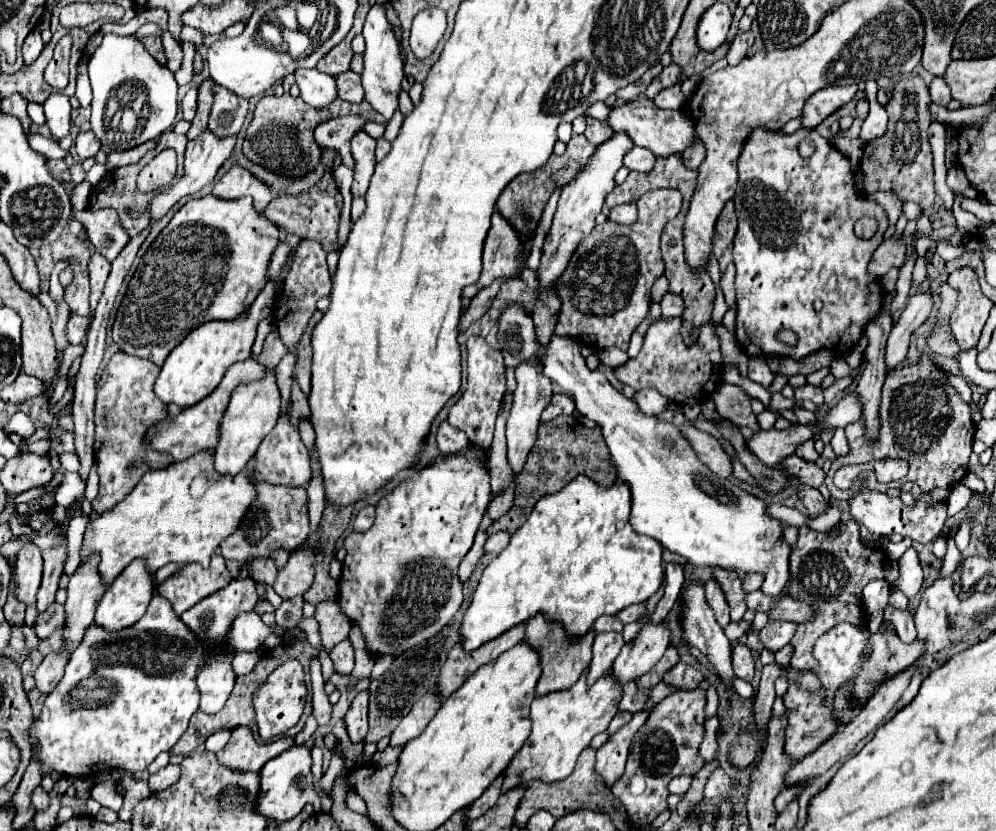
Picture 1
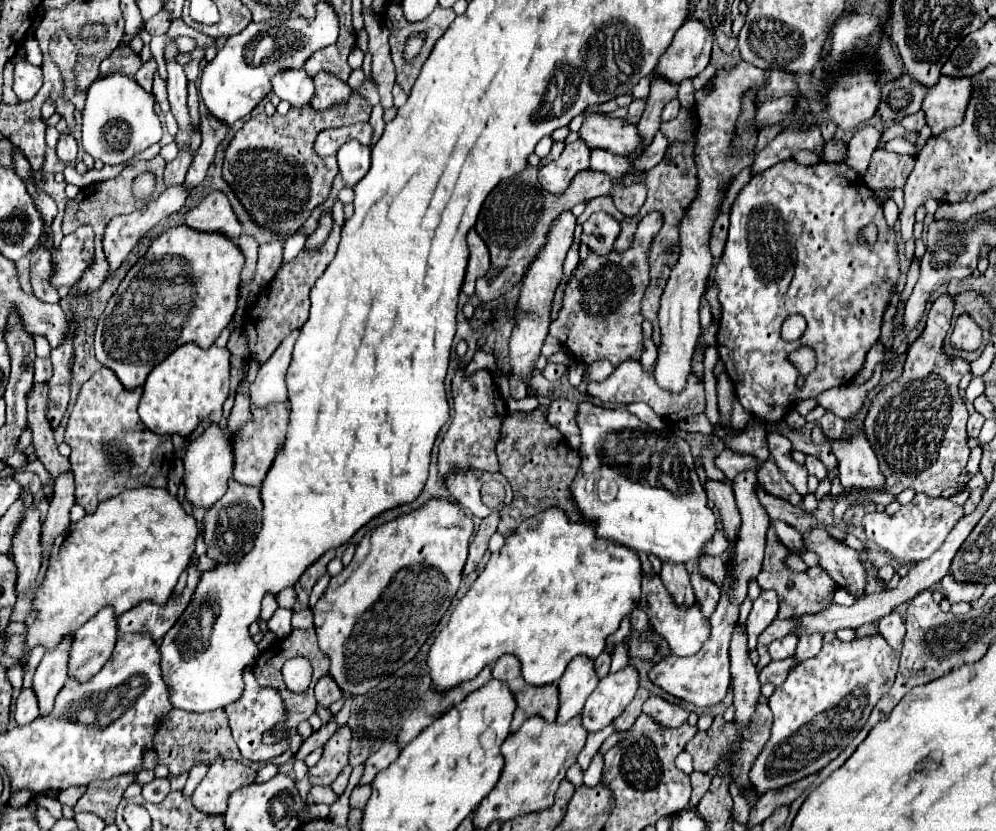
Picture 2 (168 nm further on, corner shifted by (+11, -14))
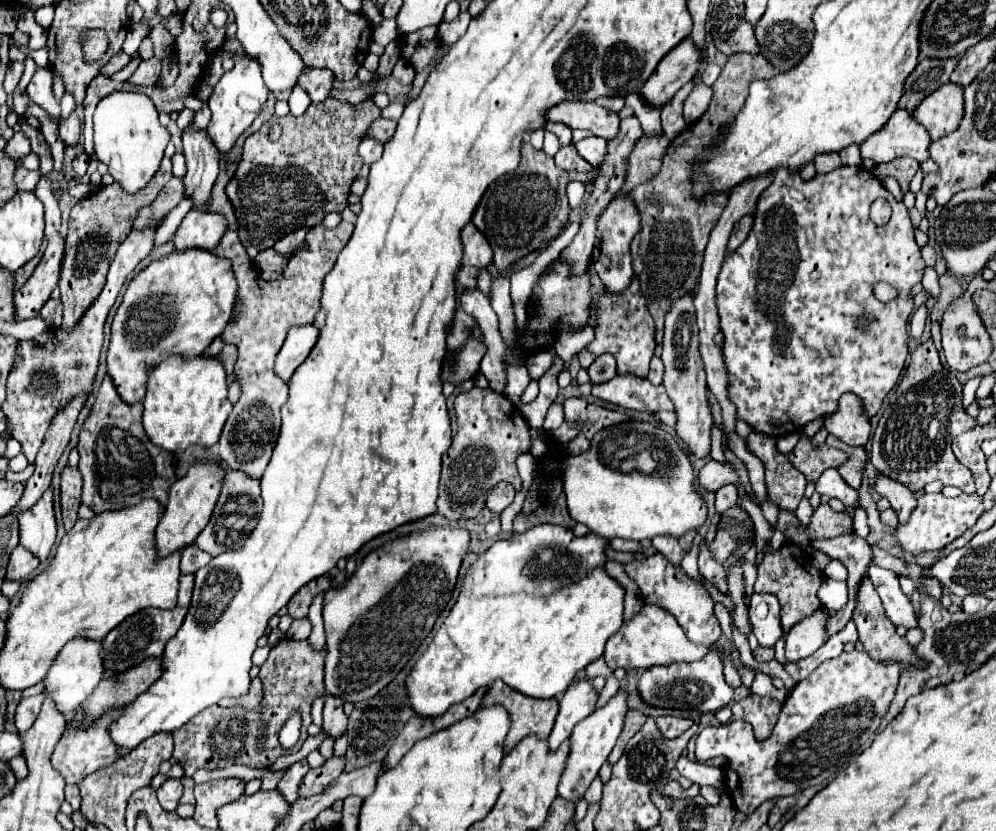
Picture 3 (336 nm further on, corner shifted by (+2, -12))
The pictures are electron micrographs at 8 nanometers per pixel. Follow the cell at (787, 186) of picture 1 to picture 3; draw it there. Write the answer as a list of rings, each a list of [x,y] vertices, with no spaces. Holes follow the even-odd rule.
[[[839,166],[839,170],[831,170],[827,174],[815,174],[811,180],[803,180],[799,174],[789,174],[789,170],[779,170],[775,174],[773,184],[759,196],[753,218],[755,218],[753,230],[749,232],[745,242],[733,254],[727,256],[727,260],[721,266],[721,274],[717,278],[717,308],[719,308],[719,316],[721,316],[721,332],[725,336],[723,356],[725,356],[725,366],[729,370],[731,400],[737,406],[739,418],[749,422],[753,426],[753,430],[779,438],[779,436],[801,430],[807,422],[811,422],[819,416],[827,416],[827,414],[835,412],[837,400],[843,392],[857,394],[865,404],[865,412],[869,416],[873,416],[881,408],[881,402],[887,396],[887,392],[897,384],[897,378],[903,370],[903,364],[907,358],[907,340],[909,340],[907,324],[909,324],[909,316],[913,312],[913,300],[911,300],[909,292],[917,282],[921,282],[921,276],[925,270],[925,262],[921,258],[919,246],[915,244],[913,224],[909,220],[905,204],[897,202],[885,190],[885,186],[869,170],[865,170],[861,166]],[[877,198],[885,198],[893,208],[893,216],[885,226],[877,226],[869,218],[869,206]],[[877,282],[891,284],[893,288],[897,288],[899,296],[887,304],[879,302],[873,292],[873,286]]]

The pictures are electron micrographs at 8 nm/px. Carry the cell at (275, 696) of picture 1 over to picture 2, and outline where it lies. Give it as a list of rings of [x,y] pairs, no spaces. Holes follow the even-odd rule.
[[[250,668],[244,670],[244,682],[246,682],[244,696],[236,704],[230,704],[224,710],[226,710],[233,738],[236,740],[236,744],[238,744],[238,750],[242,752],[242,756],[248,758],[248,760],[264,762],[264,760],[270,760],[270,758],[278,756],[288,746],[286,738],[282,738],[282,740],[278,740],[274,744],[264,744],[262,742],[264,732],[274,730],[274,724],[286,720],[286,712],[284,712],[284,704],[280,700],[280,692],[276,692],[274,688],[262,688],[262,686],[258,686],[258,682],[256,682],[256,678],[254,678],[254,674],[252,674]]]

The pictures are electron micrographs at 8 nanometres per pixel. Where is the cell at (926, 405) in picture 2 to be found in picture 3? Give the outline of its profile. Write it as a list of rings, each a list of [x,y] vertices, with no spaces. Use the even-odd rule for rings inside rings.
[[[929,338],[913,354],[901,384],[893,390],[871,442],[873,466],[905,484],[909,490],[921,490],[925,484],[939,480],[943,486],[957,486],[963,492],[975,492],[971,470],[957,462],[951,442],[955,436],[973,428],[971,418],[963,408],[963,384],[955,374],[941,374],[945,368],[937,348]]]

